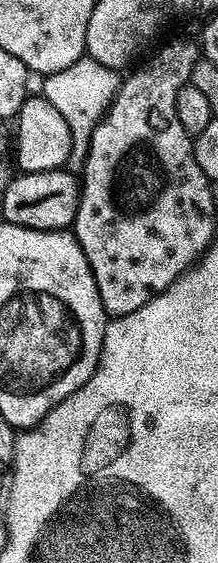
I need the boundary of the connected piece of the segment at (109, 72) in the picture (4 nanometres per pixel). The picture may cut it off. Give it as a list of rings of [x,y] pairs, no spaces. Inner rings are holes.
[[[84,55],[79,61],[72,63],[72,67],[64,67],[64,71],[45,74],[41,81],[41,96],[46,97],[48,103],[52,103],[52,107],[56,107],[56,111],[60,111],[60,115],[64,115],[64,123],[68,123],[68,131],[72,131],[72,147],[70,151],[73,160],[78,163],[85,161],[86,151],[90,146],[91,132],[98,125],[99,118],[109,109],[110,103],[114,100],[114,95],[118,91],[120,84],[119,70],[104,67],[104,63],[96,63],[96,59]]]

